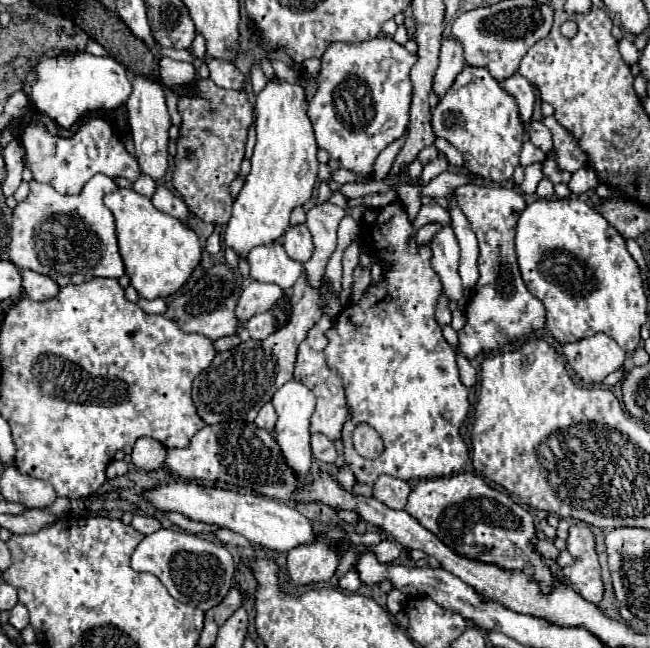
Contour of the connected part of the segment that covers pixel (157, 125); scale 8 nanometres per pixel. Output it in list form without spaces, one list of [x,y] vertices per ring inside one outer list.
[[[134,76],[134,90],[126,102],[128,120],[132,130],[132,140],[136,146],[136,158],[140,164],[142,174],[148,174],[154,180],[164,178],[168,168],[168,128],[170,128],[170,114],[164,100],[164,88],[160,82],[150,80],[150,76]]]

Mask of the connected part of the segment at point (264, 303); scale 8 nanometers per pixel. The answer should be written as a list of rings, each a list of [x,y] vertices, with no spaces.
[[[252,280],[248,286],[244,286],[240,300],[236,304],[236,318],[240,326],[244,326],[246,320],[250,320],[254,314],[270,310],[280,296],[284,296],[284,290],[278,288],[276,284],[264,284]]]

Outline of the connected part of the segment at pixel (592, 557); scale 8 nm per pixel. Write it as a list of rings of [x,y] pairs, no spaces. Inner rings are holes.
[[[570,526],[566,544],[570,554],[576,556],[576,564],[564,568],[562,576],[582,598],[598,604],[604,596],[604,584],[600,576],[598,554],[594,550],[594,534],[586,526]]]

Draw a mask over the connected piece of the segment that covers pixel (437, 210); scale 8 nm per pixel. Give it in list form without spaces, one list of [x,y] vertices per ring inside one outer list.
[[[422,205],[416,219],[412,223],[414,232],[417,232],[428,222],[437,221],[441,224],[451,224],[448,210],[439,205]]]

